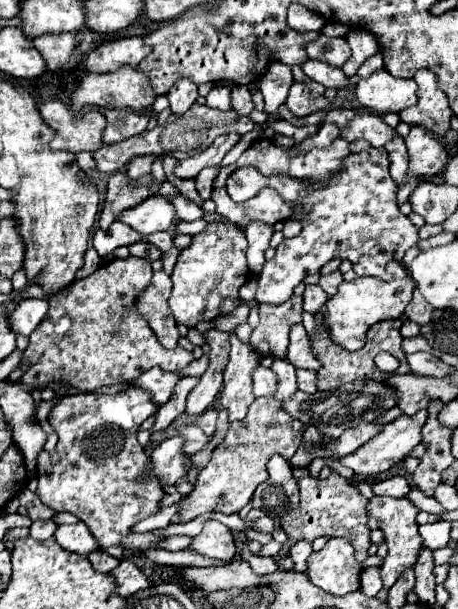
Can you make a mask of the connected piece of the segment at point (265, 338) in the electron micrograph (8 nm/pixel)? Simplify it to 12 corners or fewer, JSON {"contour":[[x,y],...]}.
{"contour":[[303,299],[259,305],[251,347],[285,359],[289,329],[301,323]]}

